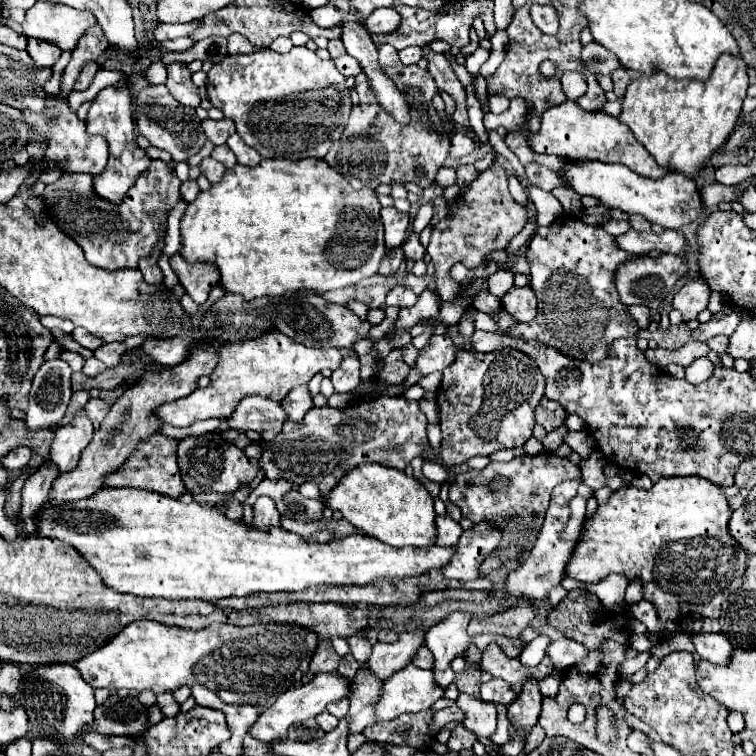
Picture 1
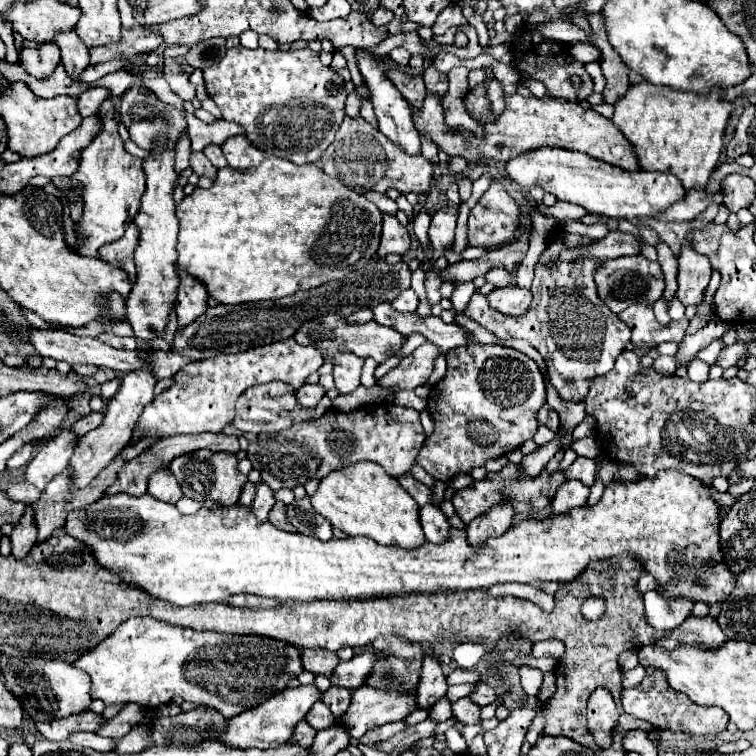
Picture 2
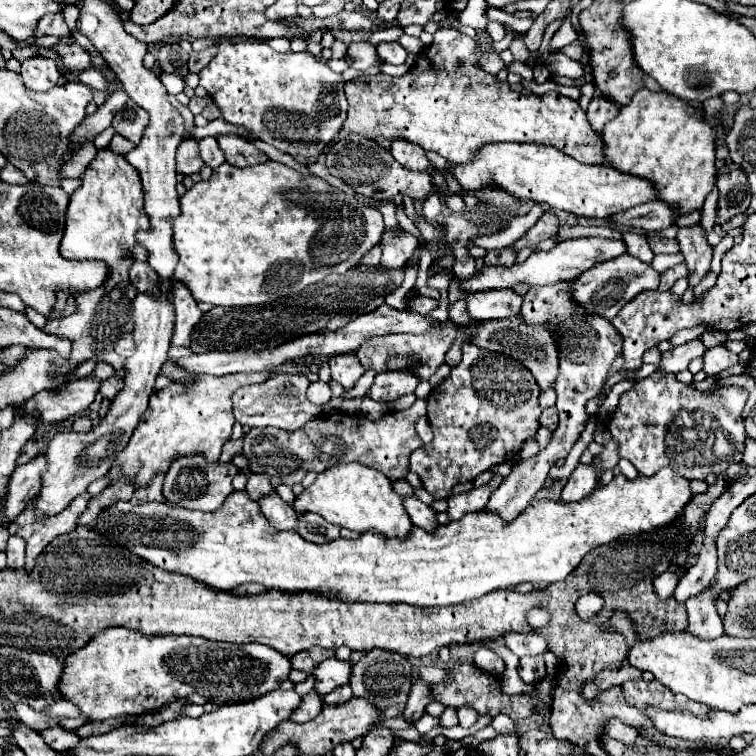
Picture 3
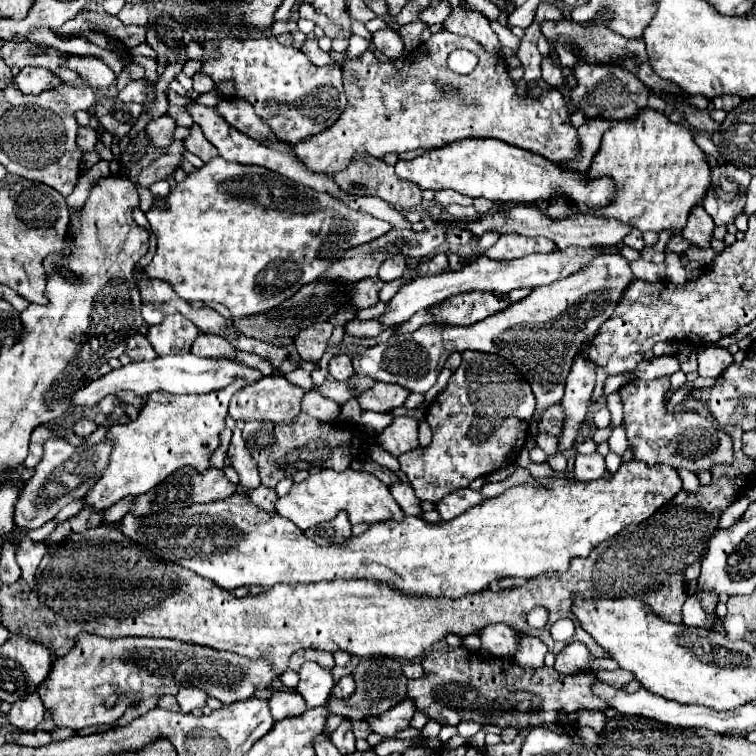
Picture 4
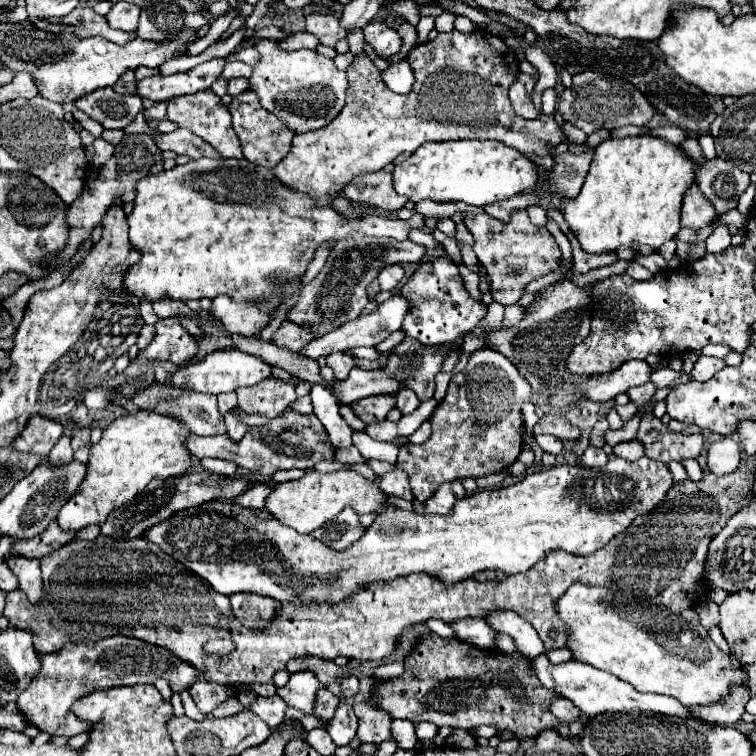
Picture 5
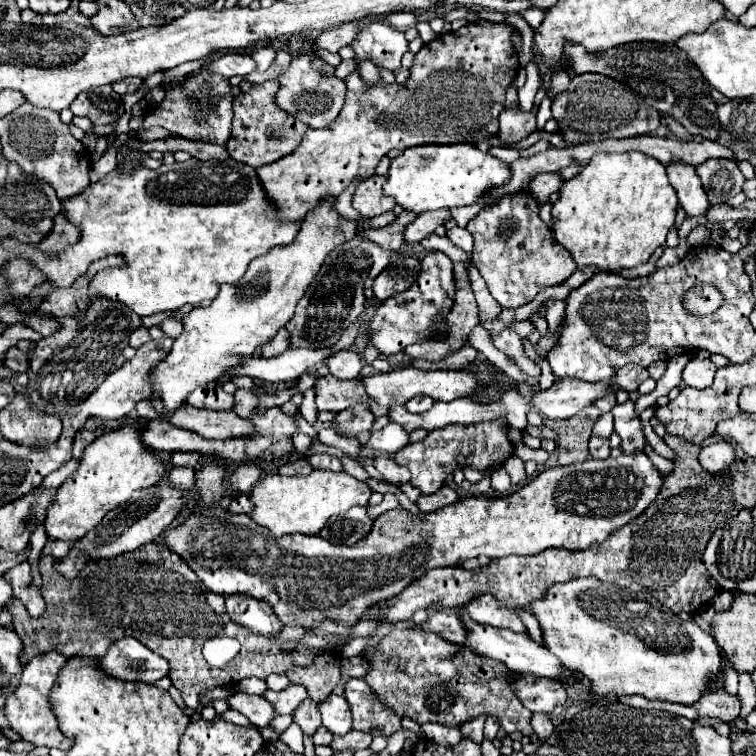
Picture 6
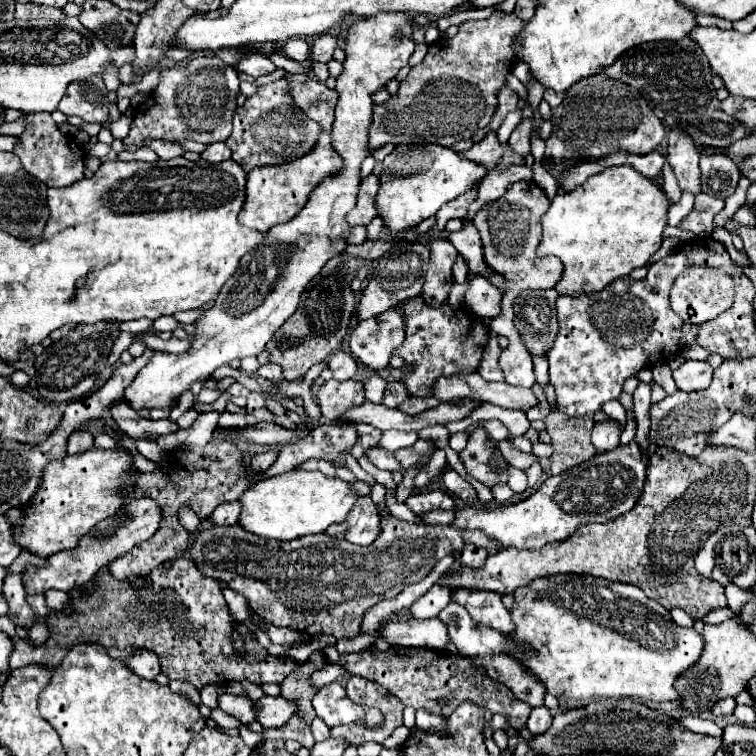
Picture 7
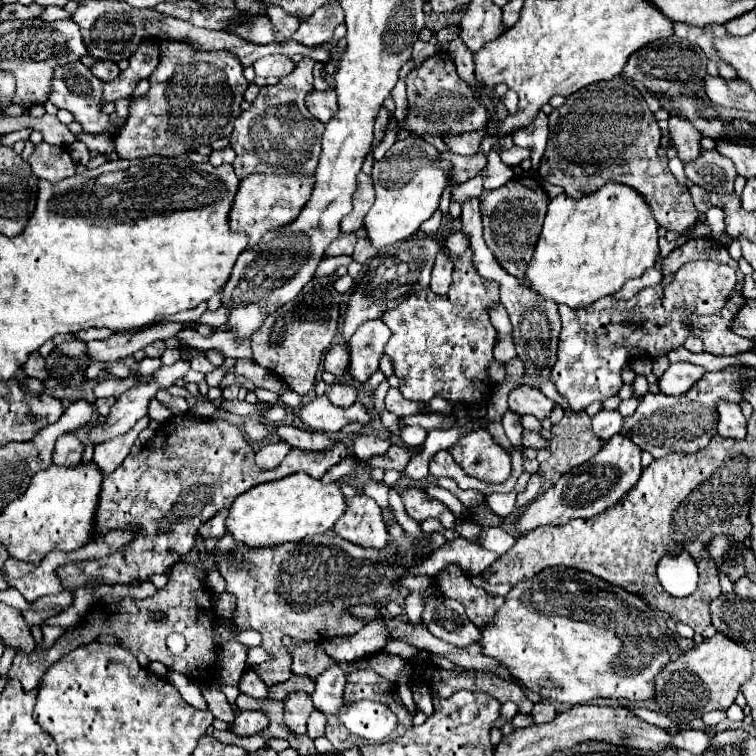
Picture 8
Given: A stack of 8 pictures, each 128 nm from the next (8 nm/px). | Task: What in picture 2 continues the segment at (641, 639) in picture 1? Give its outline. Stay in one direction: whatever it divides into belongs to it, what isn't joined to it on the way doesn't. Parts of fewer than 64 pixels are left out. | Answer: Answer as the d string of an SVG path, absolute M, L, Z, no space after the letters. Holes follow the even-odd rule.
M688 616L678 628L672 630L670 638L662 638L658 646L670 650L680 644L698 644L704 648L718 648L722 642L726 642L726 634L720 630L716 618L708 616Z

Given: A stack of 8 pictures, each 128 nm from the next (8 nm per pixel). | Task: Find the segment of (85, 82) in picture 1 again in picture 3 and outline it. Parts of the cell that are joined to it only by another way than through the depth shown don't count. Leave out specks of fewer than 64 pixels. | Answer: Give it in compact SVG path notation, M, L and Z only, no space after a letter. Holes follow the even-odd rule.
M44 16L42 20L38 20L38 32L34 32L34 38L32 40L14 40L14 44L34 44L36 38L44 36L44 34L52 34L52 36L68 36L70 34L70 28L68 24L64 22L64 18L48 18Z

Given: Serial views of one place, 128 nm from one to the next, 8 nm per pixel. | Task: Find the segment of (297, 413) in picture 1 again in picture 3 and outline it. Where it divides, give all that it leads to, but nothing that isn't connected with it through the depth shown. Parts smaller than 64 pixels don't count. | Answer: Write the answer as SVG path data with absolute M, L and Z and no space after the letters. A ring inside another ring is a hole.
M322 380L312 382L310 388L308 388L308 396L310 396L312 404L322 406L322 404L326 404L330 400L330 386L326 382L322 382Z

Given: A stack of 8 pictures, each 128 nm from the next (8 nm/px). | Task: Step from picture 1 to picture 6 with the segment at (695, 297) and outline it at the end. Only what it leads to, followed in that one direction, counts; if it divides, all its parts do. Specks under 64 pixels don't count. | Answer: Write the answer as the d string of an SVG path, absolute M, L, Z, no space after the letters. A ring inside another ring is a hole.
M672 162L666 166L666 174L670 178L670 184L678 192L678 202L682 204L686 214L688 216L706 214L706 210L710 208L710 202L698 180L696 168L682 162Z

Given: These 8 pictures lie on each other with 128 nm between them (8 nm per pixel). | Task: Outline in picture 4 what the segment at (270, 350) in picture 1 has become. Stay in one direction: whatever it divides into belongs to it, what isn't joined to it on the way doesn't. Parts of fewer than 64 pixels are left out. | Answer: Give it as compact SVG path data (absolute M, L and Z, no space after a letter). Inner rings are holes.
M234 380L228 388L210 394L196 396L178 396L166 392L150 394L146 406L140 410L136 420L112 424L108 428L106 440L112 442L112 456L100 480L84 496L86 506L90 506L96 512L102 512L126 496L146 494L178 468L192 466L198 468L200 472L206 470L210 466L208 456L220 446L218 434L226 426L224 418L228 414L228 402L232 394L242 386L246 386L244 380Z

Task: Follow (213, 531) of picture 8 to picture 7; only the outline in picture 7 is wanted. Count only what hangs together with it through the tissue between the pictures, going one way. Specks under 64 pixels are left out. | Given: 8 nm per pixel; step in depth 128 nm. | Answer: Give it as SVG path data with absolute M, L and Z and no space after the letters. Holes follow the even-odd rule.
M234 500L234 502L220 504L220 506L210 514L210 520L212 520L216 526L234 526L234 524L238 522L238 514L240 514L240 504L238 504L238 500Z

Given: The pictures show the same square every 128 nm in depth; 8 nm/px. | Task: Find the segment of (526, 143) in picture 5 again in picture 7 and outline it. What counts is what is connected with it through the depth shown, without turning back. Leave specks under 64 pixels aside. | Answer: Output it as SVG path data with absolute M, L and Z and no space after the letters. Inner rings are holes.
M494 12L486 20L470 20L460 24L458 34L452 40L436 40L430 44L424 62L414 66L400 90L386 104L374 106L372 126L370 126L370 150L380 148L388 142L392 144L424 144L434 142L440 146L452 146L458 140L472 138L478 130L486 128L492 120L498 98L496 92L506 84L506 74L510 72L510 62L514 58L512 40L524 28L524 22L516 14ZM322 132L320 140L312 148L310 154L280 166L264 166L248 172L246 178L246 206L238 214L238 222L248 228L256 228L258 232L268 232L274 224L282 224L292 220L306 204L310 192L330 174L342 168L340 156L334 152L330 144L330 132Z

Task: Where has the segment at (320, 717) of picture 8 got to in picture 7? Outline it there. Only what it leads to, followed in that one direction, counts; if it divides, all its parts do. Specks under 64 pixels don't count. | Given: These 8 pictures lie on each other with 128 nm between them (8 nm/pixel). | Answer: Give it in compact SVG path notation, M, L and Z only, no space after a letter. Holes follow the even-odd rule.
M314 718L314 720L312 720L312 724L310 724L310 728L312 728L312 734L314 734L316 742L322 742L322 740L330 738L330 728L328 728L322 720Z

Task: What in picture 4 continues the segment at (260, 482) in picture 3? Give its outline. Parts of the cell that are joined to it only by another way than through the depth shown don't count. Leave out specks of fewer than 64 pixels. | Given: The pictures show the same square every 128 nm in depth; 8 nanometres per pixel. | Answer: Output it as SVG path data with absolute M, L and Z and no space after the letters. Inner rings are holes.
M234 428L232 432L232 440L230 440L230 448L228 448L228 458L232 468L238 472L240 476L240 484L246 490L252 490L260 484L260 476L258 476L258 466L254 462L254 458L250 456L242 432L238 428Z

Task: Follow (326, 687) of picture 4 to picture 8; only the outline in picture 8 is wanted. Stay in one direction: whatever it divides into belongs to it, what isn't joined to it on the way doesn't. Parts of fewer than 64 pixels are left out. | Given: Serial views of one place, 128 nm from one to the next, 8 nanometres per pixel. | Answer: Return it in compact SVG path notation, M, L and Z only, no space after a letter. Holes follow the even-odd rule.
M246 710L246 712L240 712L234 718L234 722L230 724L228 730L238 734L238 736L252 736L252 734L262 732L266 726L268 726L268 718L266 718L264 712L260 712L260 710L256 710L256 712Z

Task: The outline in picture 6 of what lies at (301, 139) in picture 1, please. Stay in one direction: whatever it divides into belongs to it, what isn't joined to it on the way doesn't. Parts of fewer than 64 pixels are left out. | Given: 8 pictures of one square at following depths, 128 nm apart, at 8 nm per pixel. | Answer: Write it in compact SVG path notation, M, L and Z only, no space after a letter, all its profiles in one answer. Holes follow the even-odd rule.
M300 54L292 58L292 64L286 70L286 74L280 76L280 90L276 94L276 104L284 112L308 124L310 128L326 128L332 120L336 120L336 116L344 106L346 86L344 80L338 80L336 76L324 78L318 70L312 68L310 62L312 62L312 54Z

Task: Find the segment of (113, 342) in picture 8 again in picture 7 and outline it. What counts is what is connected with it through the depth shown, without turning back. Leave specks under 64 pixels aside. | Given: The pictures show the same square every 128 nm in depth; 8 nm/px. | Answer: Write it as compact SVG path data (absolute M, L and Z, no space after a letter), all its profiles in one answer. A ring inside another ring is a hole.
M162 316L162 318L154 320L154 324L152 324L152 328L150 328L148 332L142 332L142 334L138 334L136 338L142 338L142 336L146 336L146 334L160 334L160 332L172 332L172 330L174 330L174 318L172 318L172 316Z

